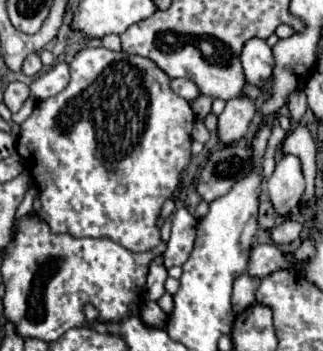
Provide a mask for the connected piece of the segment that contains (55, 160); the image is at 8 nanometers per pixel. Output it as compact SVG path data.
M84 48L80 50L74 60L70 62L70 82L68 86L48 98L42 100L34 106L32 116L22 124L22 132L18 138L18 154L24 158L26 170L32 174L34 184L40 190L40 202L42 202L42 212L38 214L42 220L46 220L52 228L52 232L56 234L70 234L74 238L112 238L116 242L120 242L124 248L132 250L132 252L146 252L154 246L160 244L160 230L156 228L156 216L164 204L164 200L168 200L168 196L174 194L174 190L180 188L180 178L182 172L188 168L192 154L190 154L190 144L192 144L192 126L194 126L194 112L188 104L188 100L180 98L176 92L172 92L170 88L170 78L168 74L164 74L152 60L138 56L138 54L126 54L126 52L112 52L108 48Z

